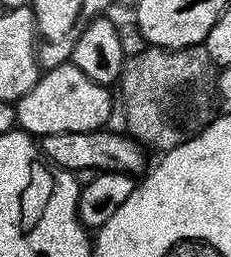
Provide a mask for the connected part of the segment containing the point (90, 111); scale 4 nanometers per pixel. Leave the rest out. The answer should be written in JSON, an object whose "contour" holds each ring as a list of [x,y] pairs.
{"contour":[[[65,64],[44,70],[40,79],[16,103],[16,124],[25,134],[43,136],[54,132],[90,132],[103,130],[112,118],[114,94],[98,84],[77,66]]]}

